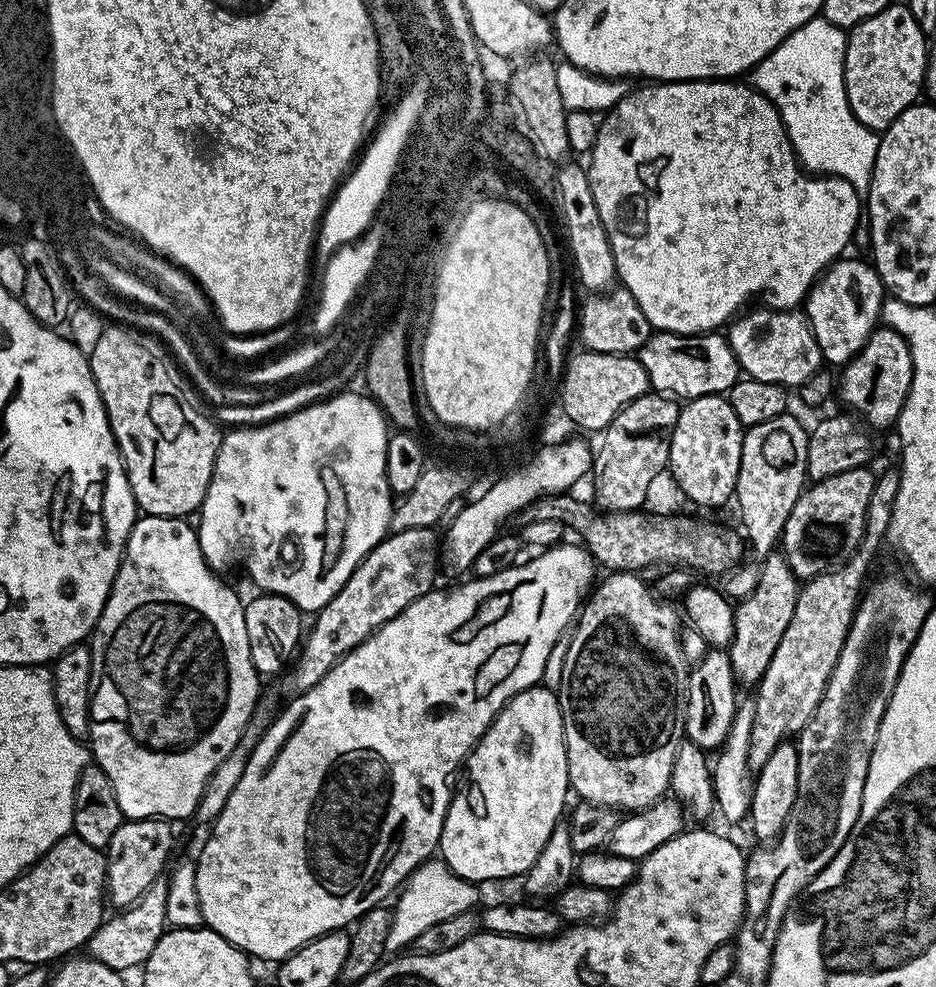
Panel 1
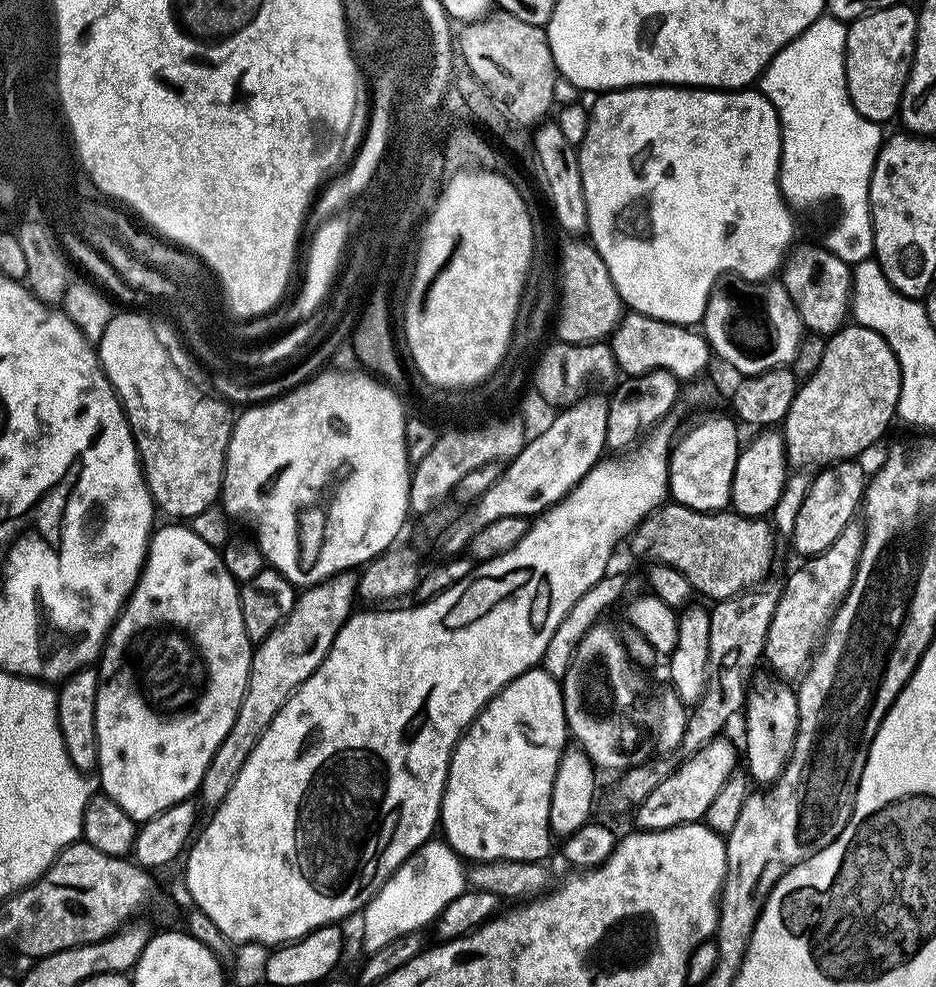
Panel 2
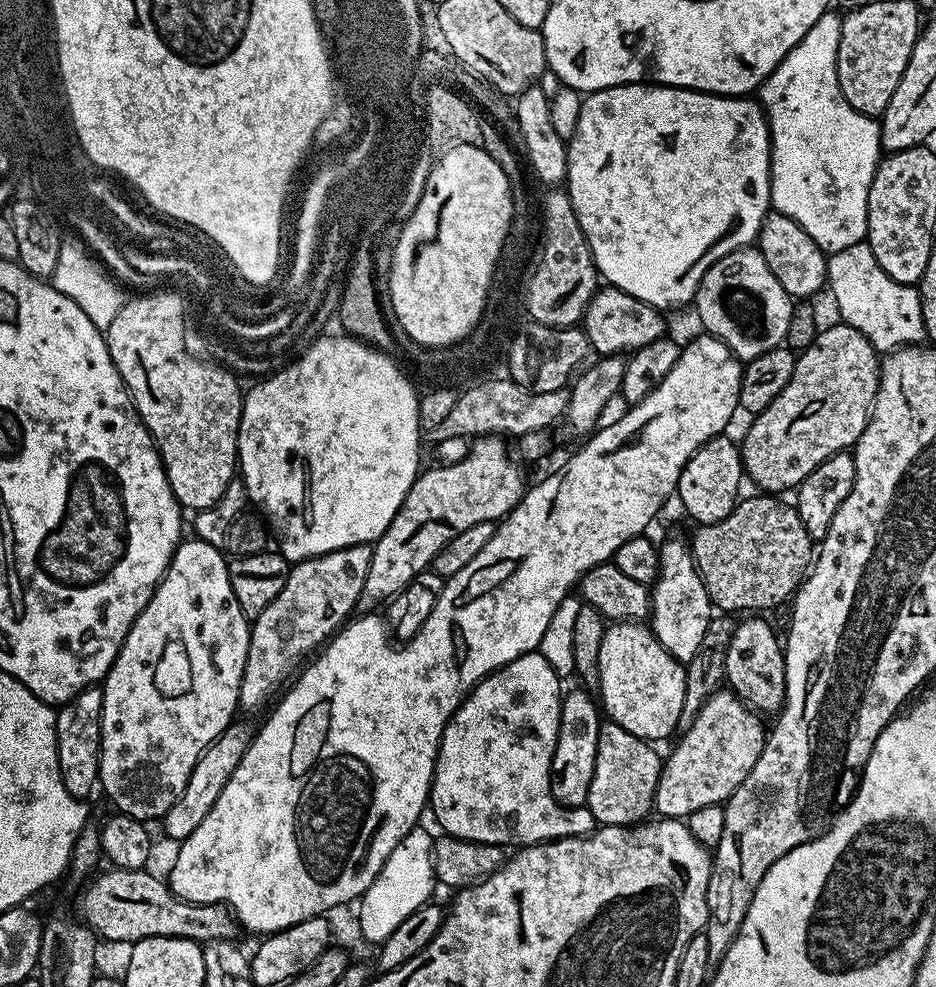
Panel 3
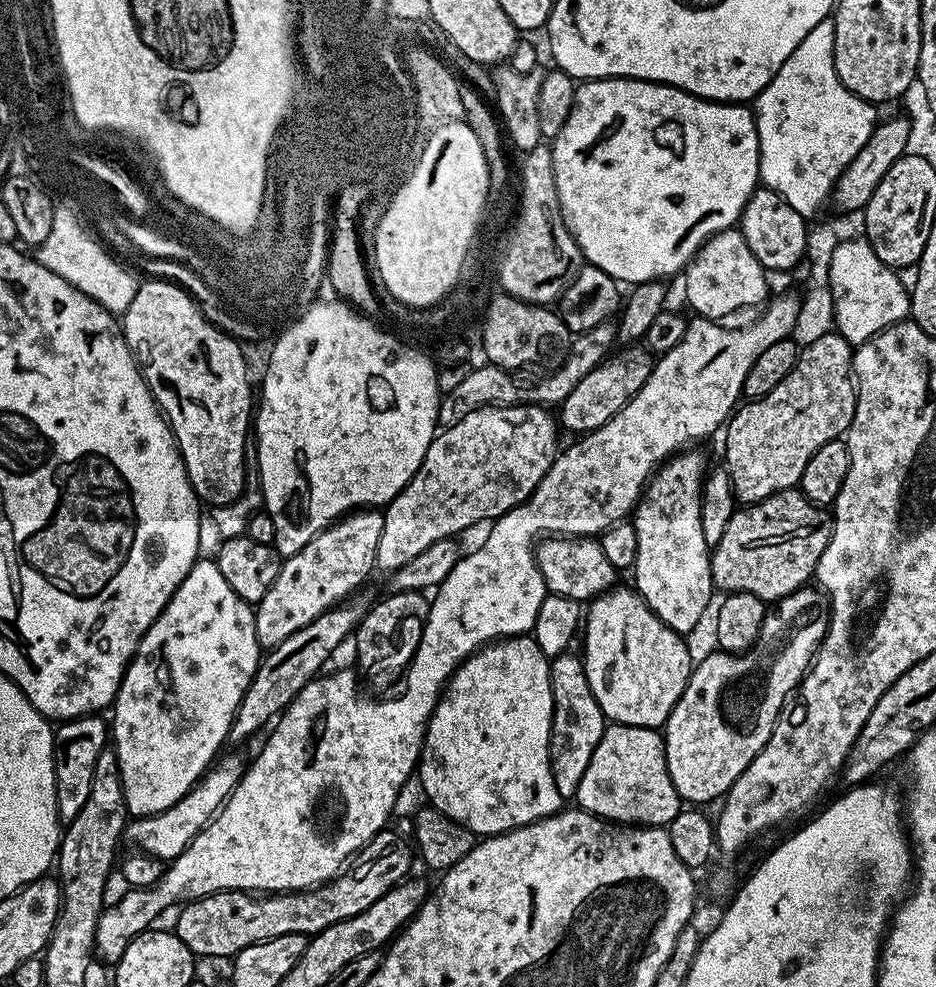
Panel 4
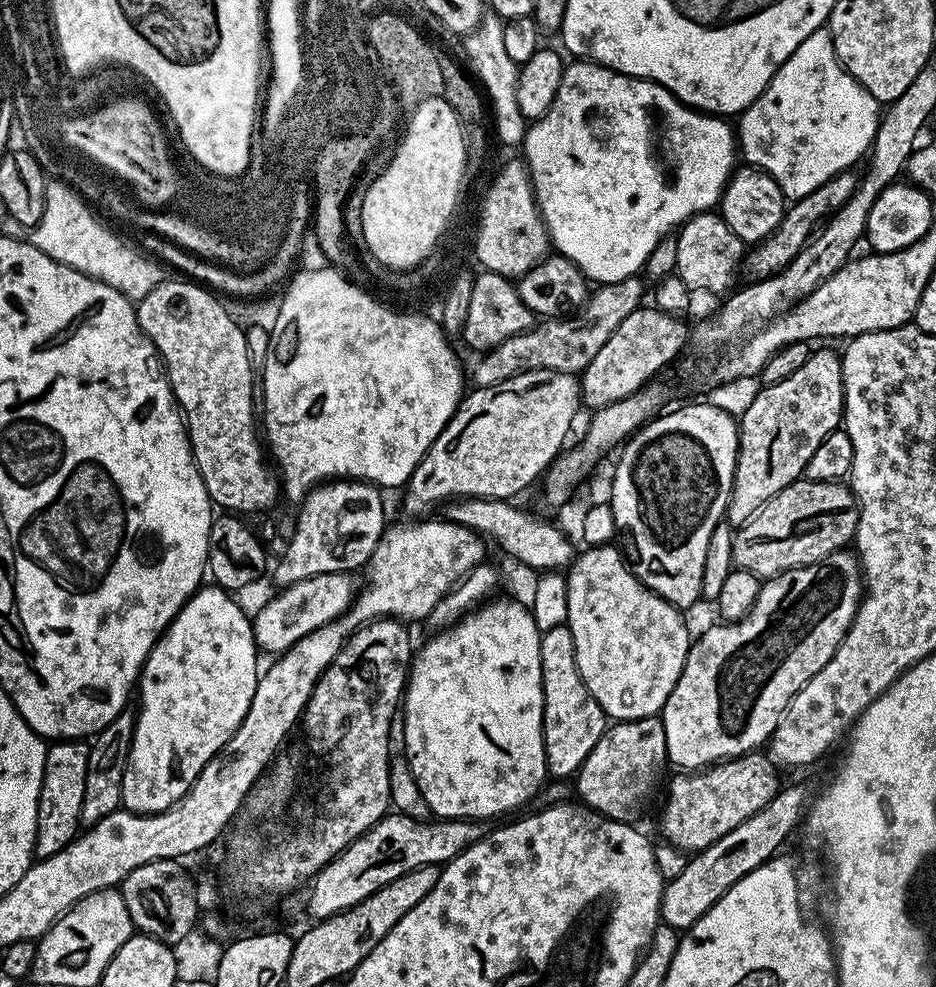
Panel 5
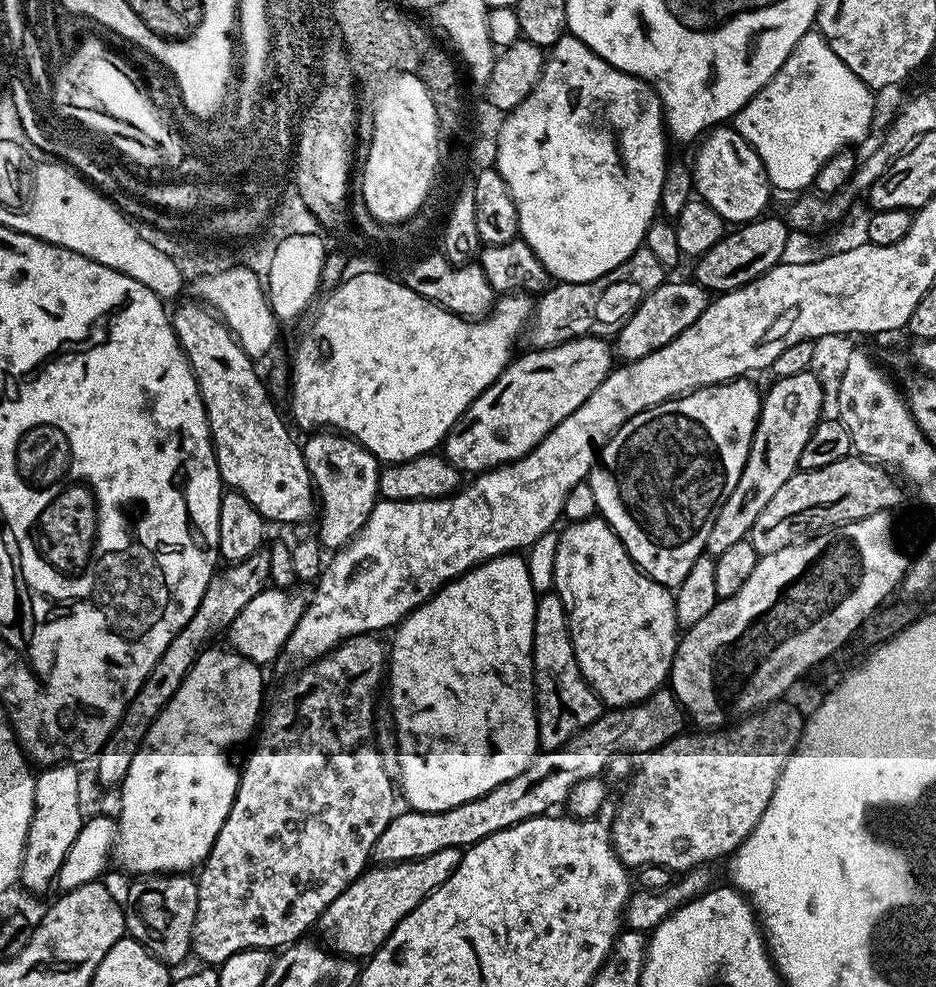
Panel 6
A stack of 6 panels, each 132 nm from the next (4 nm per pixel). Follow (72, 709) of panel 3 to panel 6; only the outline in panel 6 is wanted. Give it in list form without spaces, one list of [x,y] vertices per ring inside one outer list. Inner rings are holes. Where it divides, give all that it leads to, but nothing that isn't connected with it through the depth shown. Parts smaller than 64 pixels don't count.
[[[75,763],[58,764],[43,769],[44,773],[36,776],[36,793],[34,794],[34,814],[30,830],[26,834],[26,846],[22,854],[19,887],[28,892],[53,891],[58,870],[66,858],[66,850],[74,846],[78,830],[82,830],[86,812],[80,809],[80,772]]]

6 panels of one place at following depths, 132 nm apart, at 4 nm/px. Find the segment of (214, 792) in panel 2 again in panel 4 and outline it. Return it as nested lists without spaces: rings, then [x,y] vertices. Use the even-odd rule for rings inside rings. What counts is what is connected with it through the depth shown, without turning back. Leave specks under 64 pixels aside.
[[[353,510],[318,533],[298,554],[280,565],[278,578],[255,605],[256,637],[261,649],[277,648],[290,634],[310,626],[314,618],[349,599],[376,568],[378,538],[382,538],[384,513],[380,510]]]

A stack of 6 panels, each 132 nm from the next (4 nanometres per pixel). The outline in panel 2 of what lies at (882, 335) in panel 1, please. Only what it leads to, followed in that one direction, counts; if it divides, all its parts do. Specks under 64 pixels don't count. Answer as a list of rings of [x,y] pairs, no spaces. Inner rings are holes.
[[[855,322],[845,323],[844,327],[838,332],[832,333],[827,337],[824,353],[822,354],[822,362],[818,366],[818,370],[814,370],[814,374],[810,379],[803,381],[797,387],[796,397],[788,411],[788,417],[782,421],[782,435],[784,437],[785,454],[787,463],[792,466],[812,466],[808,464],[816,464],[815,466],[827,466],[835,464],[842,460],[850,460],[860,458],[860,455],[867,450],[871,444],[876,444],[884,436],[884,431],[891,426],[892,420],[897,419],[896,407],[898,406],[898,398],[900,397],[900,367],[898,366],[898,358],[894,354],[894,350],[890,350],[890,346],[886,342],[886,338],[882,338],[882,334],[874,334],[874,330],[870,330],[866,326]]]

